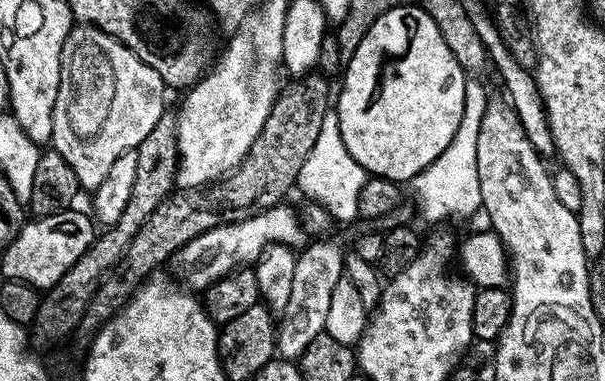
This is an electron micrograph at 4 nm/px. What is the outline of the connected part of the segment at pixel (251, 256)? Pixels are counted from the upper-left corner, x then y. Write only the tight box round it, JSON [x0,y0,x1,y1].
[174,204,306,292]

